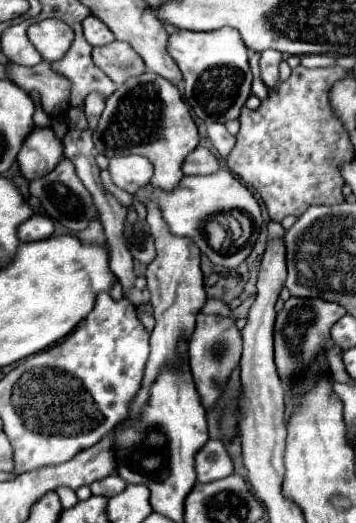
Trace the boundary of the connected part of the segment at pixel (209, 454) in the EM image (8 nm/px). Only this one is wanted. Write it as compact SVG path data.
M208 440L204 448L196 454L196 474L198 482L214 482L230 476L232 460L222 444L222 440Z

